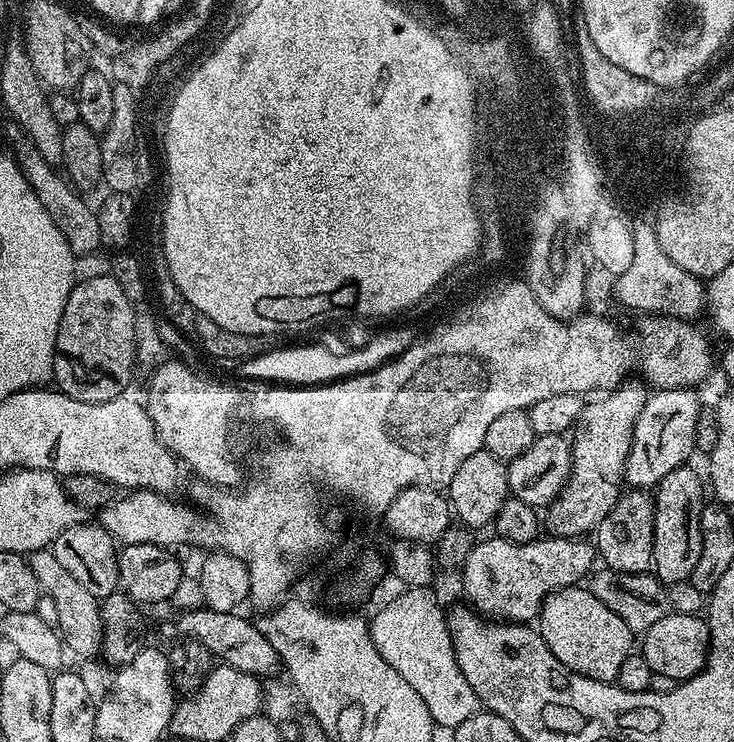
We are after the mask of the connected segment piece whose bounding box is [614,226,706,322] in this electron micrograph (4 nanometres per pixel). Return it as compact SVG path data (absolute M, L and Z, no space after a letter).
M637 227L635 236L636 253L634 254L634 262L631 263L630 268L625 273L615 277L614 280L614 283L616 283L617 302L624 308L637 308L640 312L656 312L655 314L660 316L674 316L678 320L695 321L697 319L695 316L699 312L703 313L706 308L705 281L686 270L682 270L682 266L678 266L674 262L670 262L670 258L666 258L666 254L656 237L655 227Z

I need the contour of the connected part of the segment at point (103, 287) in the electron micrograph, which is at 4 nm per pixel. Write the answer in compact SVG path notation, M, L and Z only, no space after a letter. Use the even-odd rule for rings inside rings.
M111 274L83 280L73 284L66 310L62 310L52 380L59 391L78 402L110 402L125 395L124 387L132 380L132 367L138 364L137 309L132 308L133 297L123 292Z

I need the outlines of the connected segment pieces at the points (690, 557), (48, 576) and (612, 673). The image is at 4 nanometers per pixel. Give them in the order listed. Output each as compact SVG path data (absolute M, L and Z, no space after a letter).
M685 466L678 470L670 470L670 474L666 474L666 478L662 478L662 482L654 489L656 513L652 563L656 579L665 586L680 584L683 580L685 583L698 563L698 554L702 546L700 512L706 503L706 484L702 476L701 480L692 466Z
M41 550L31 553L30 563L34 570L34 578L38 578L41 593L52 596L55 609L58 610L58 632L66 645L67 651L76 656L101 655L102 618L100 617L100 600L90 596L82 585L60 565L58 558L51 550Z
M573 586L552 592L540 607L538 631L546 646L572 672L595 680L615 681L622 662L633 655L634 634L614 610L598 602L587 587Z

